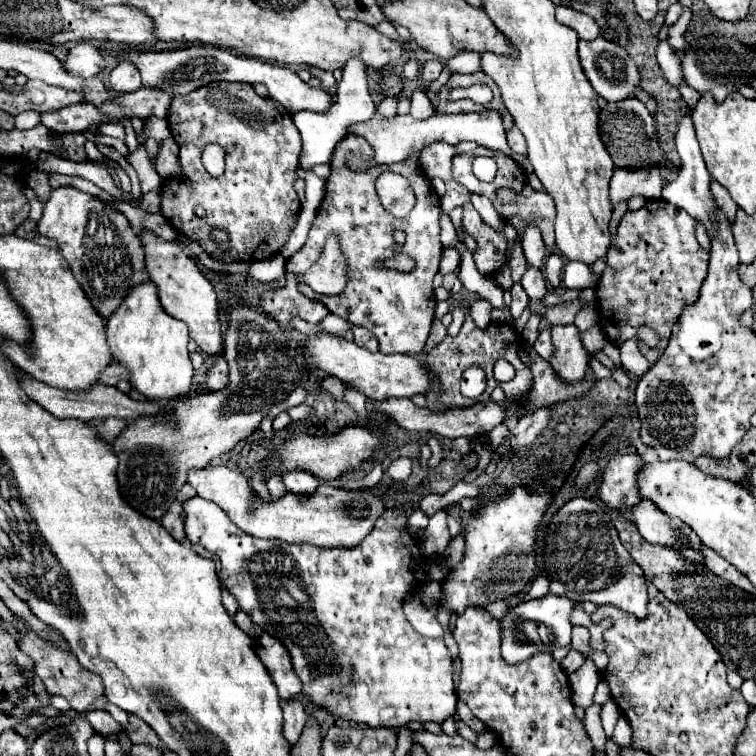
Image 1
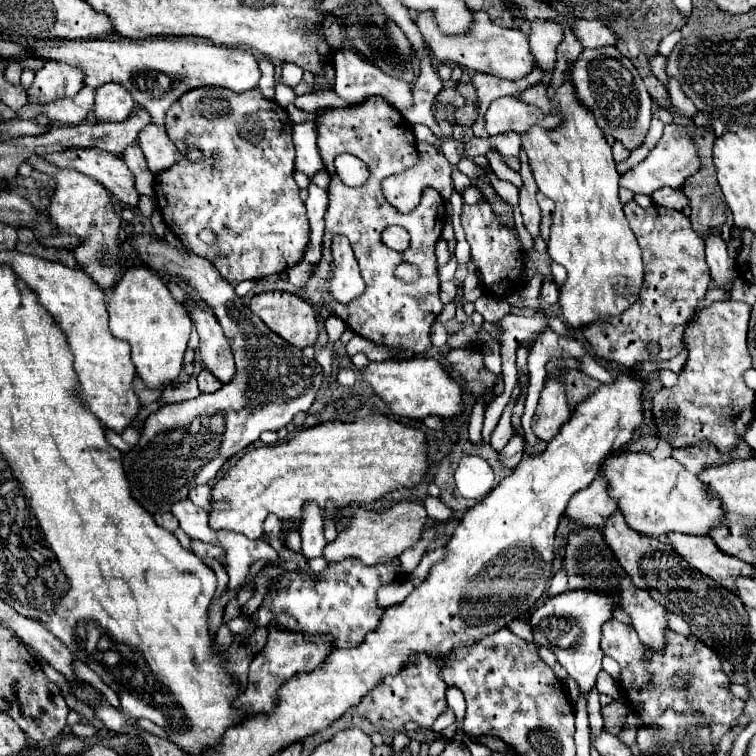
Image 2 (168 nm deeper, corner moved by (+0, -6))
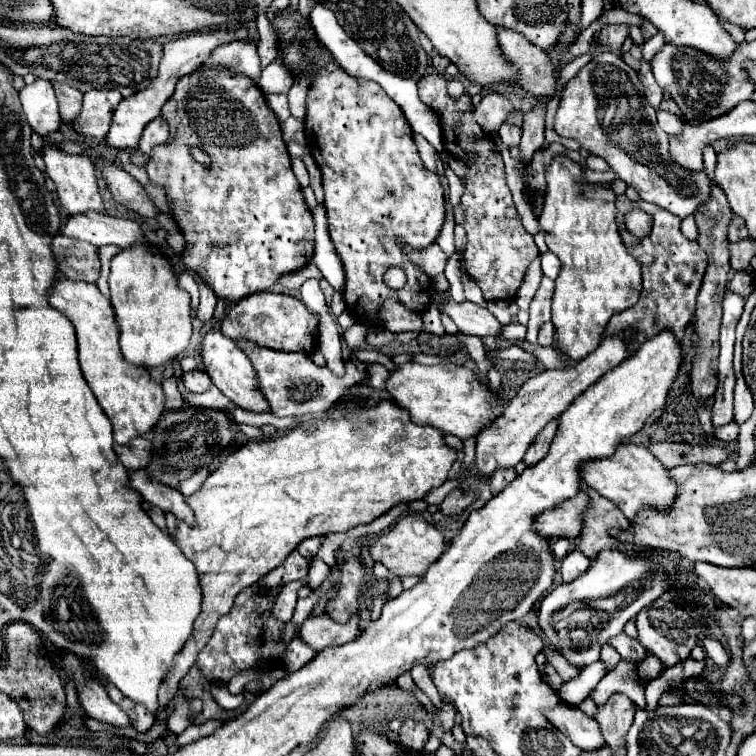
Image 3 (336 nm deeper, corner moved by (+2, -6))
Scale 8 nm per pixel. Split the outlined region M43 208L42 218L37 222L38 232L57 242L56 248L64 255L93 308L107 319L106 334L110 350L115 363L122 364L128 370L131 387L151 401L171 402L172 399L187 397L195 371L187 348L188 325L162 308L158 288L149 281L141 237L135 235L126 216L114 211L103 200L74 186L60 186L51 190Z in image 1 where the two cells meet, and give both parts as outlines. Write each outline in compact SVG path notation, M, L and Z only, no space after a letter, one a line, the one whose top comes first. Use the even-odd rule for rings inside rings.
M74 186L51 190L43 208L42 218L37 222L38 232L57 242L56 248L64 255L93 308L104 319L110 319L128 292L150 279L141 237L135 235L126 216Z
M152 281L132 288L106 324L107 341L115 359L129 372L129 383L151 401L187 397L195 369L189 358L189 328L164 311Z

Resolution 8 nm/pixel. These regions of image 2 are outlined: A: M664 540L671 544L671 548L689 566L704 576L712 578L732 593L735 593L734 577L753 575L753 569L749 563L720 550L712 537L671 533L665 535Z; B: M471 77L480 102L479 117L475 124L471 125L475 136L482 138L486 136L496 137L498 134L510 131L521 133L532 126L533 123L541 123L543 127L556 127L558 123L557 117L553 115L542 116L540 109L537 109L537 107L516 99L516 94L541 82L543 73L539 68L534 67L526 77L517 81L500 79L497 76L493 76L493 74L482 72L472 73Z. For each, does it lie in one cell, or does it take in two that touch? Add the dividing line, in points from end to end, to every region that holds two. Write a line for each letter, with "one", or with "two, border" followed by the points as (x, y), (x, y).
A: one
B: two, border (515, 97), (512, 95), (500, 96), (488, 106), (482, 116), (482, 126), (486, 135)

